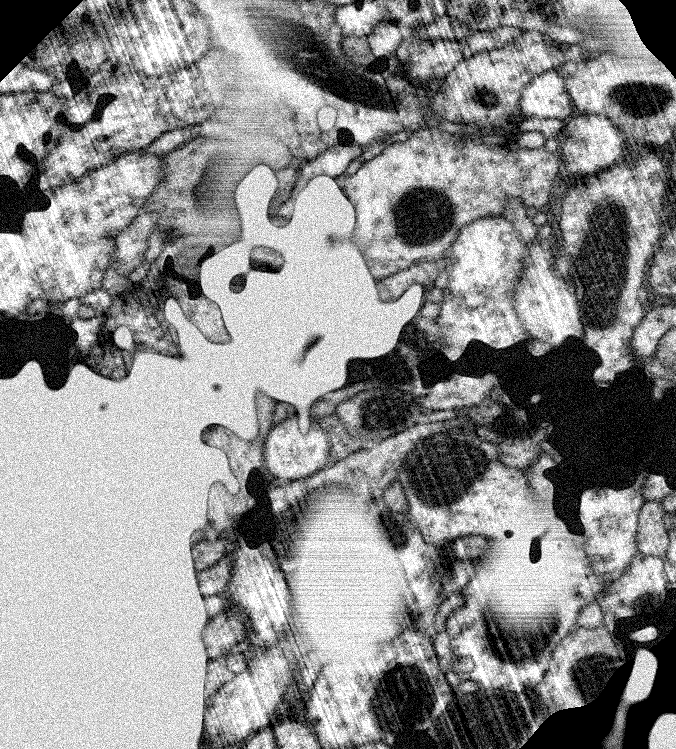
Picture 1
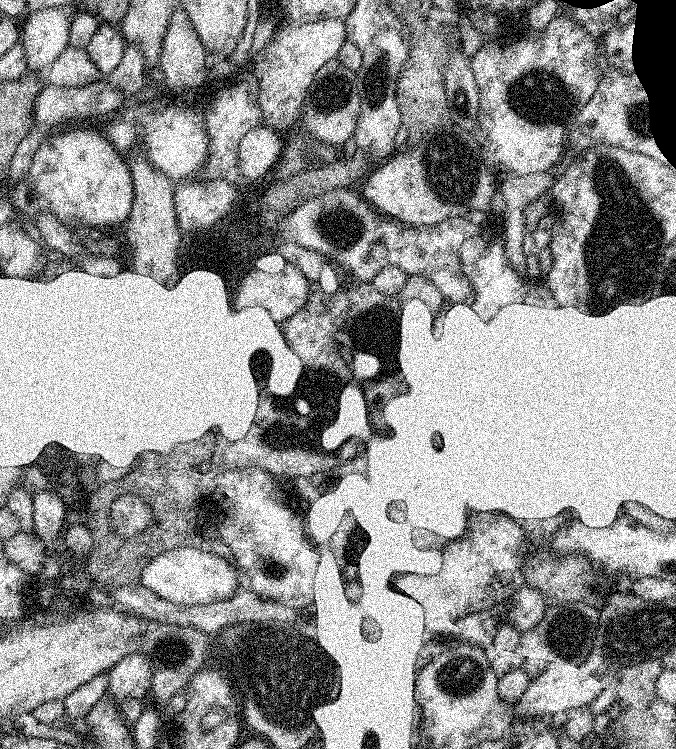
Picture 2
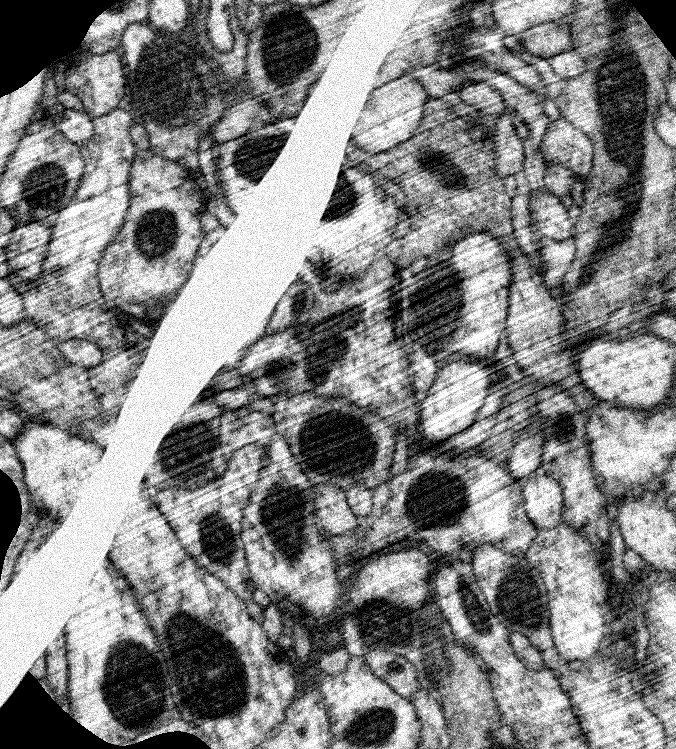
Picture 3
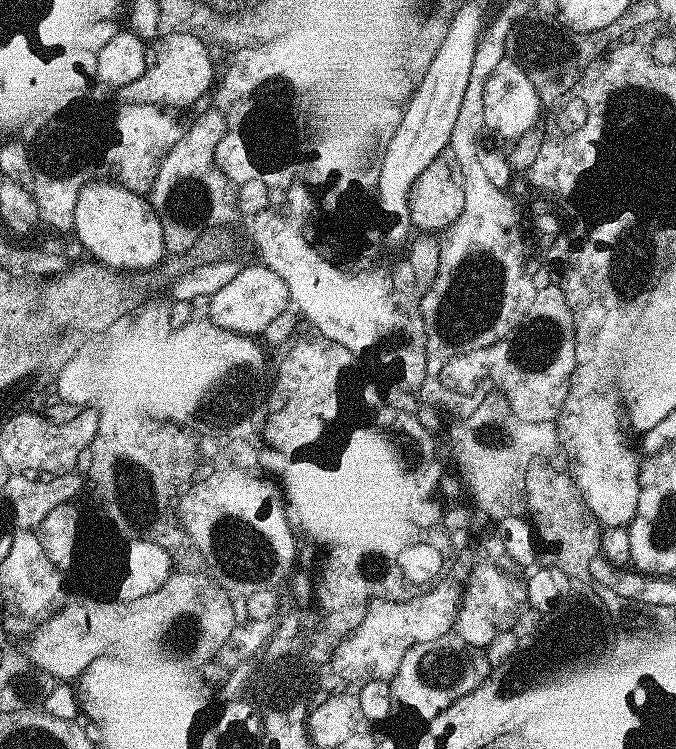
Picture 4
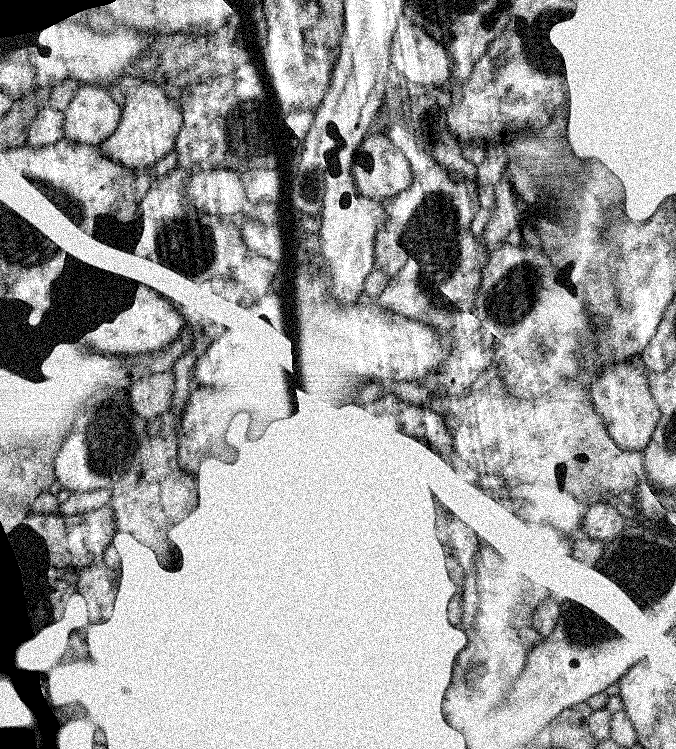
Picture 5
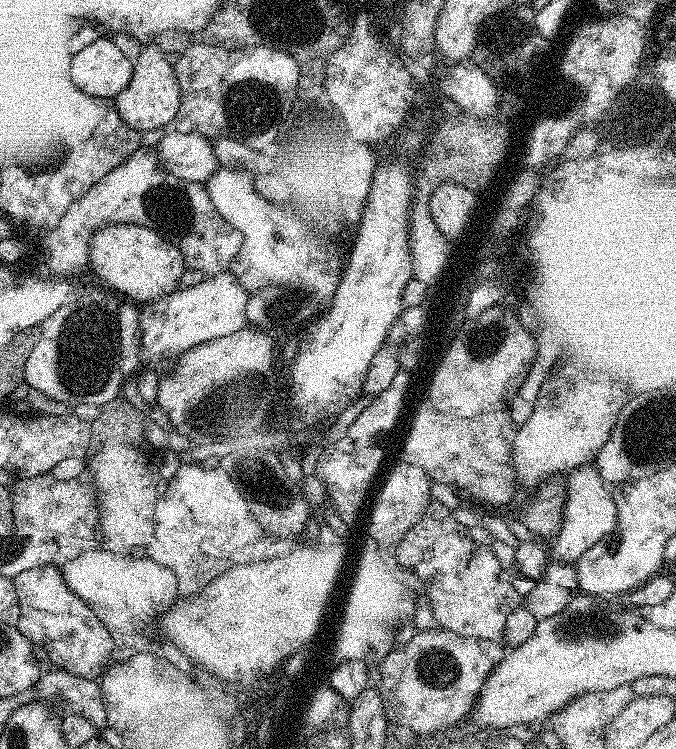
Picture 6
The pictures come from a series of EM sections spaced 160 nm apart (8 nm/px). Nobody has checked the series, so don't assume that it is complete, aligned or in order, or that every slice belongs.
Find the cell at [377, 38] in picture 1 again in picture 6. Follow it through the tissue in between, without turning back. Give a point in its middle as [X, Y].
[531, 559]

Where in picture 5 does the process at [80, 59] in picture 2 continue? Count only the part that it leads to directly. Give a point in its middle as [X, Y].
[48, 128]

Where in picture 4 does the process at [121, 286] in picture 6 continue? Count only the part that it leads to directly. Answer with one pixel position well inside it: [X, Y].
[123, 231]

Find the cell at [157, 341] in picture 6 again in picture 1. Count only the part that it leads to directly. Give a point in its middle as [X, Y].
[296, 447]

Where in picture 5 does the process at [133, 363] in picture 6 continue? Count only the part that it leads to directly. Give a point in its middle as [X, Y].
[151, 397]

